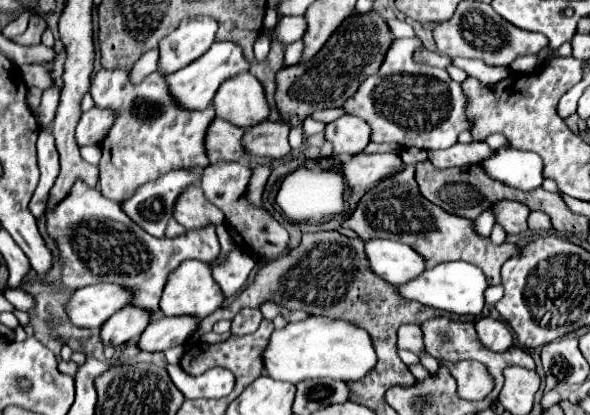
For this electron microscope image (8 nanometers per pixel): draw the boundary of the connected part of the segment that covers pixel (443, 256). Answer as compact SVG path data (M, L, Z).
M407 166L395 176L381 180L373 190L369 190L361 198L357 210L351 214L349 220L343 222L343 226L355 230L361 240L389 238L407 244L425 258L427 268L435 268L435 264L441 262L463 260L479 266L487 276L489 284L501 284L499 270L511 256L519 254L519 246L509 242L497 246L491 242L491 238L483 238L475 232L473 220L443 212L443 208L431 204L429 200L423 200L413 178L413 168L415 166Z

